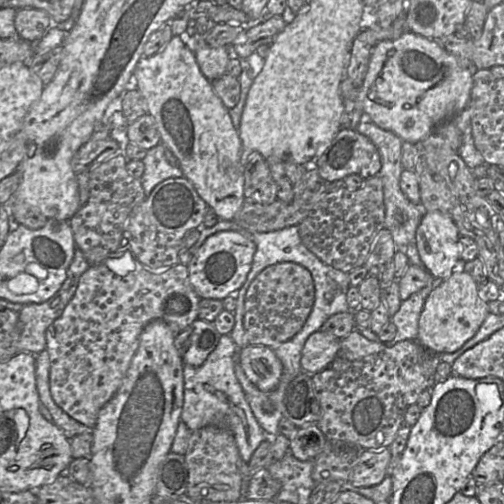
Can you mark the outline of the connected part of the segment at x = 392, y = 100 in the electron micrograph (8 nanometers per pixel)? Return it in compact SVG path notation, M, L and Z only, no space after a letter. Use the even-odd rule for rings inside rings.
M410 31L372 48L359 101L369 122L390 131L403 141L417 143L436 127L453 119L469 104L473 72L462 67L439 41Z

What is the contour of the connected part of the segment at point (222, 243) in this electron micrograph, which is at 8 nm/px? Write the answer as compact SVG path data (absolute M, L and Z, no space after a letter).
M221 231L206 239L187 262L189 281L200 299L223 300L243 286L251 269L255 243L236 231Z

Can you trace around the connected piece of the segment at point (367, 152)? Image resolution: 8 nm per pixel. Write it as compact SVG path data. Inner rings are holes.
M341 128L327 149L316 162L319 175L326 181L342 180L350 174L357 174L363 179L374 177L381 169L381 160L376 146L356 130Z

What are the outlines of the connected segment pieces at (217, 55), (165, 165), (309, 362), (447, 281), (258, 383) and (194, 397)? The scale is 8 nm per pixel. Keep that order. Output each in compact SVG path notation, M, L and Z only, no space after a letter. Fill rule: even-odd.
M196 33L190 36L187 44L194 52L201 72L209 81L227 73L227 65L231 58L230 47L211 47L205 43L203 36Z
M162 143L147 150L142 161L144 172L140 181L146 196L162 181L184 176L179 166L172 166L168 163L165 157L165 146Z
M328 332L312 333L302 349L301 370L314 375L325 369L334 360L339 346L340 340Z
M460 268L437 281L420 314L417 341L436 354L453 353L460 349L476 334L490 312L488 303L479 295L478 287L479 284Z
M247 345L240 350L240 365L246 377L260 390L274 390L283 372L273 349L265 345Z
M230 334L221 335L217 346L201 366L184 364L184 402L181 421L193 432L209 425L228 429L235 437L241 458L248 463L256 449L266 439L266 434L255 418L236 377L237 352L238 347Z

